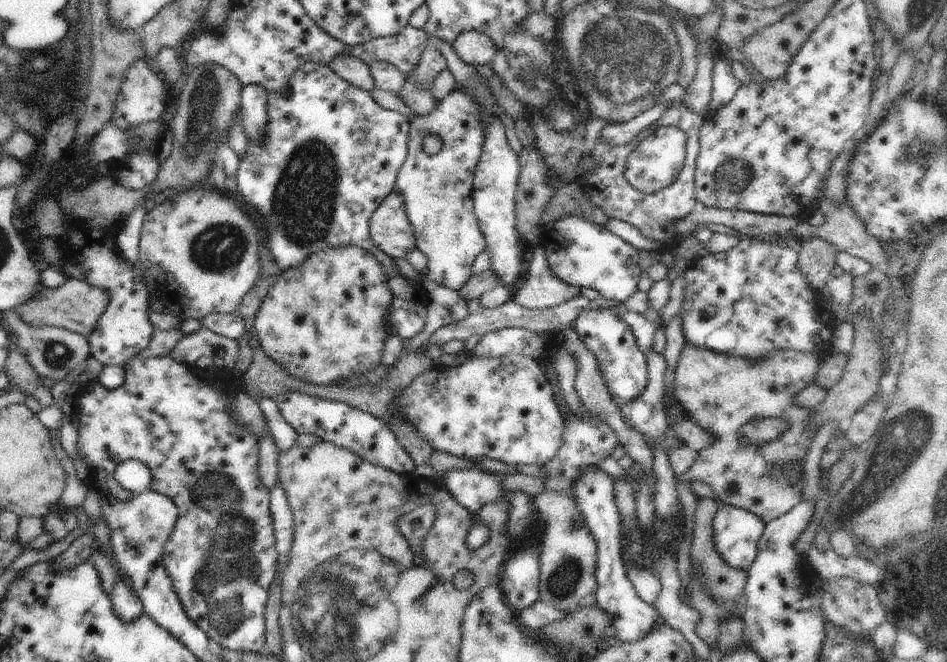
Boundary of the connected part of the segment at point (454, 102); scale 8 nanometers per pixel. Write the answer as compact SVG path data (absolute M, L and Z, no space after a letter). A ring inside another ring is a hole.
M455 89L439 102L436 110L432 108L426 116L411 116L406 161L400 167L395 188L405 198L408 220L415 228L417 249L428 257L426 279L436 284L458 291L468 282L472 274L474 260L487 248L487 242L473 211L473 182L486 134L486 124L480 118L481 106L474 102L474 97ZM436 134L444 143L442 150L435 156L430 156L422 148L424 136Z

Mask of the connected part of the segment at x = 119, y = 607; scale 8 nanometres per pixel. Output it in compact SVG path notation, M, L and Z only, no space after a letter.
M122 575L118 576L109 597L116 616L125 623L136 620L144 613L143 602Z

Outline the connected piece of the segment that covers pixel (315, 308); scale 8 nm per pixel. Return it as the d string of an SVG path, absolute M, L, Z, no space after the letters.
M342 245L338 247L326 247L325 249L313 252L307 256L297 267L287 268L281 271L268 291L268 294L262 300L262 304L258 307L254 317L252 326L253 334L258 336L260 348L265 352L266 356L270 356L276 364L279 364L290 376L295 376L298 380L304 380L310 384L318 384L324 386L342 385L344 381L348 381L353 377L364 377L371 373L382 360L382 349L385 340L390 336L389 333L389 306L395 298L388 287L389 274L384 272L384 267L379 263L377 256L362 247L356 245Z

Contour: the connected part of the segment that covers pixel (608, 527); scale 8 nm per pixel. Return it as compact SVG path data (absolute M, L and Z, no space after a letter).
M600 467L588 469L572 485L571 493L577 509L583 515L586 526L594 537L597 546L595 577L597 580L596 603L611 618L616 629L617 644L633 643L642 640L665 624L653 605L642 601L634 590L634 585L626 576L625 562L621 550L621 515L616 509L613 497L613 477Z

